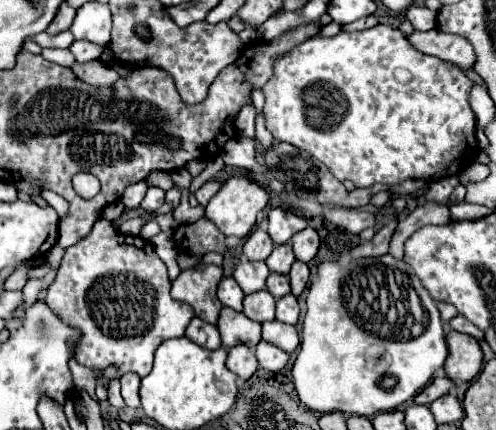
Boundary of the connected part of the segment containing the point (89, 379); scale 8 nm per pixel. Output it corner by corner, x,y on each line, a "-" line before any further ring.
74,357
69,360
69,368
71,370
76,389
86,391
93,400
100,403
95,394
97,382
92,369
80,365

